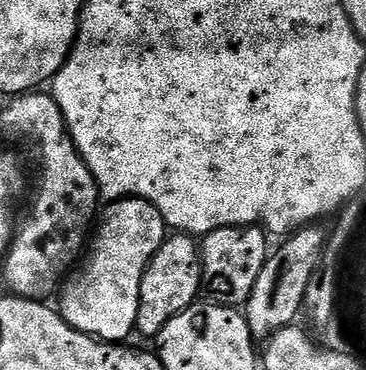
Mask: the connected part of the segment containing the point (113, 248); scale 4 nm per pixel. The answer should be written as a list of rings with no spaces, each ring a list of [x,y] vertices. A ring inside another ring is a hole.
[[[119,199],[115,203],[107,203],[90,236],[89,246],[82,260],[83,268],[81,263],[74,272],[76,275],[72,274],[62,284],[63,300],[57,303],[57,307],[64,321],[73,329],[104,343],[130,340],[127,338],[133,335],[137,321],[141,277],[168,235],[166,221],[149,201]]]

